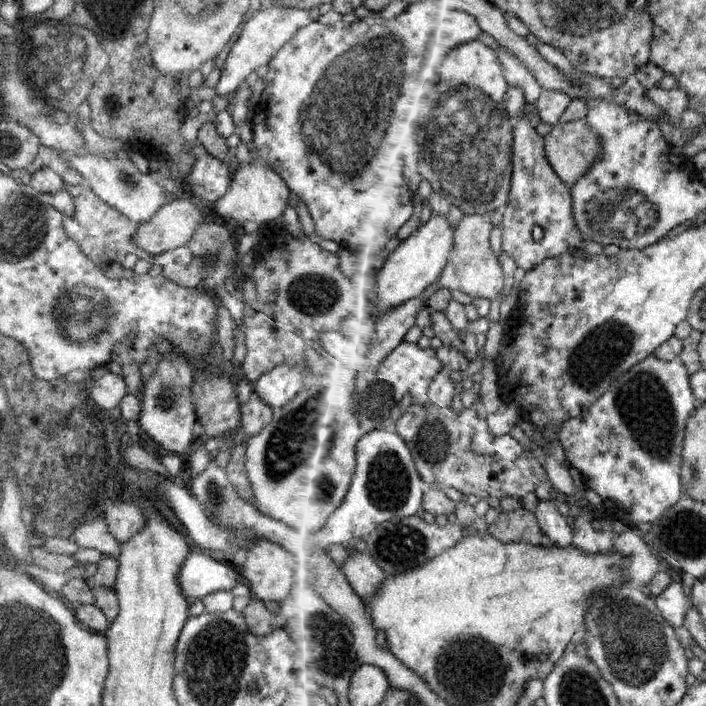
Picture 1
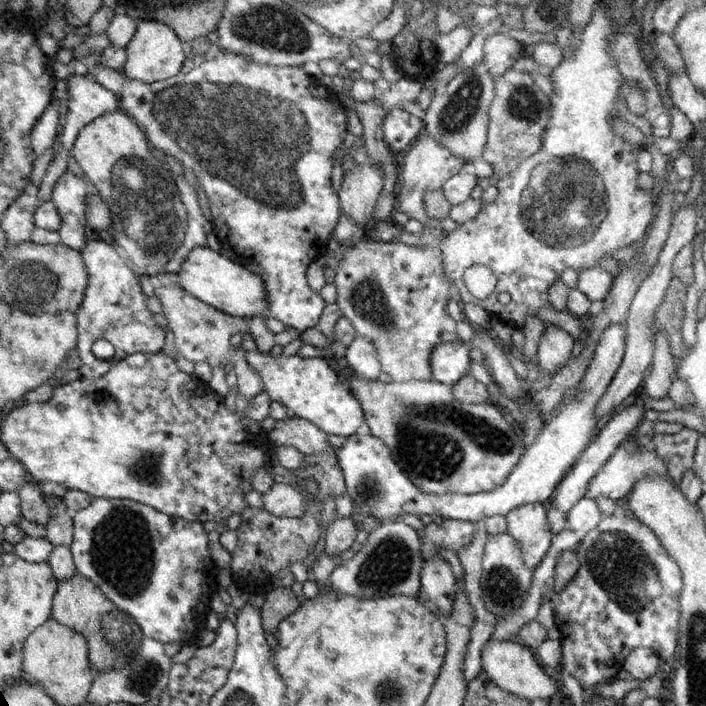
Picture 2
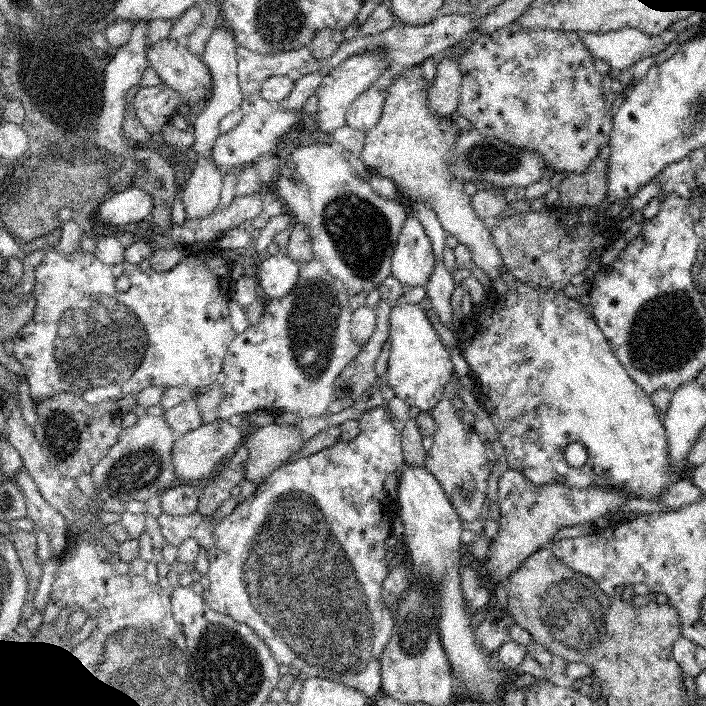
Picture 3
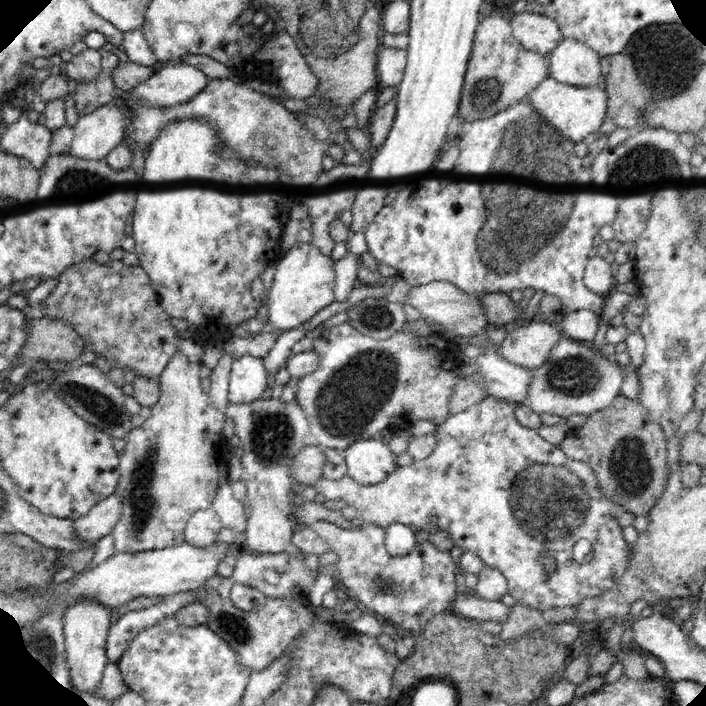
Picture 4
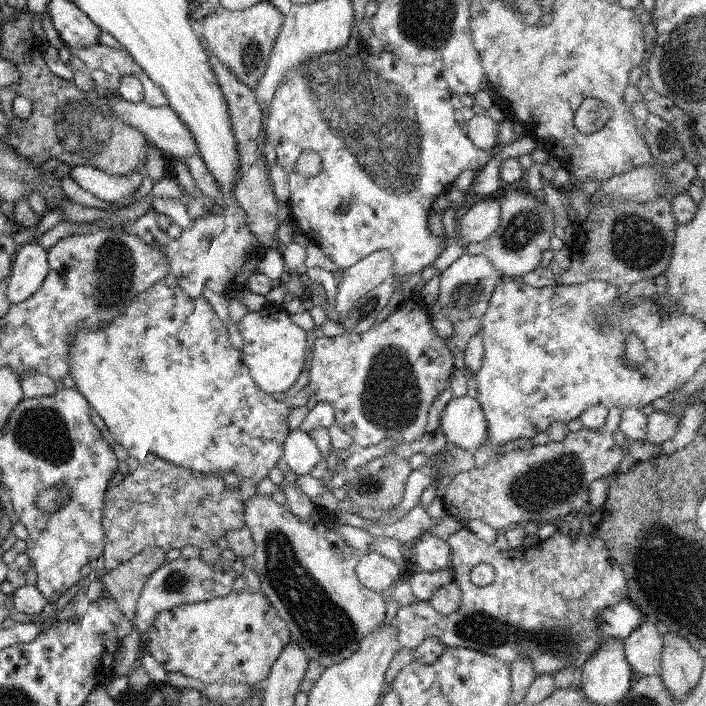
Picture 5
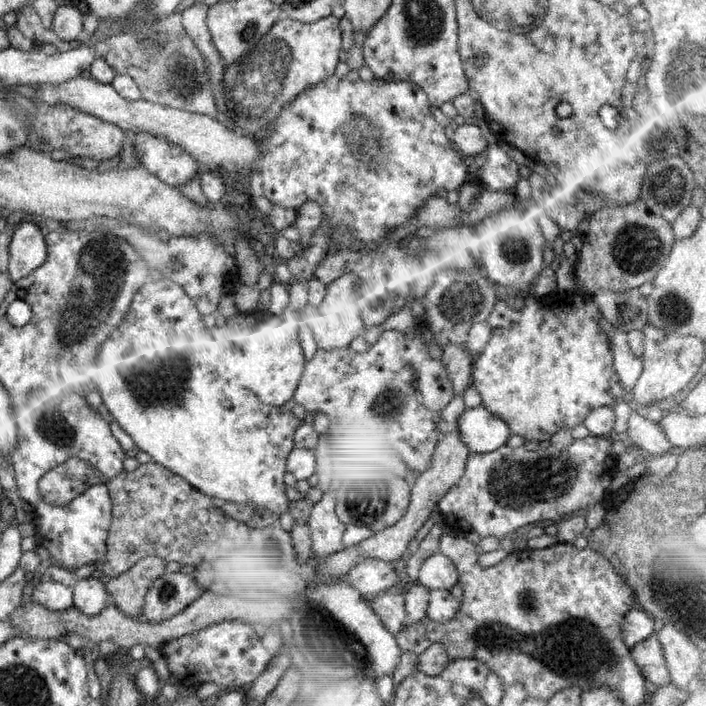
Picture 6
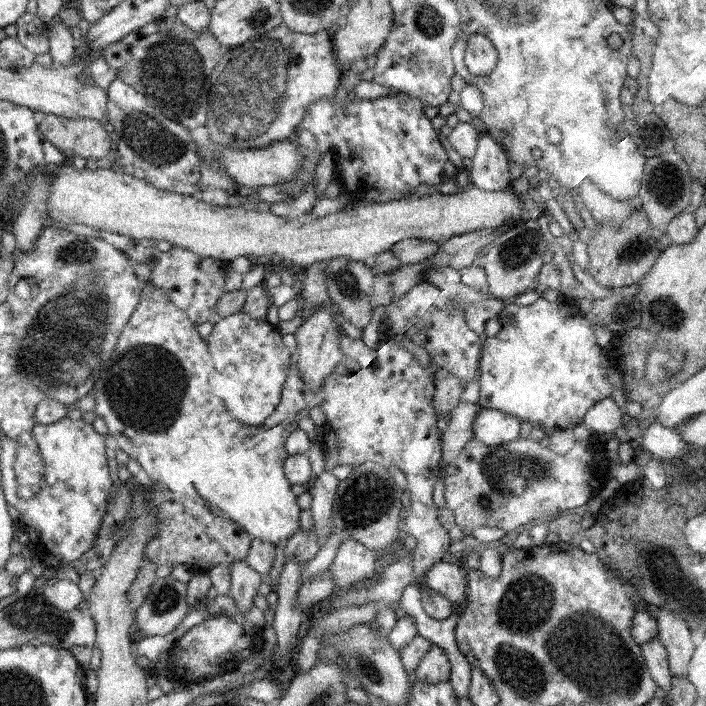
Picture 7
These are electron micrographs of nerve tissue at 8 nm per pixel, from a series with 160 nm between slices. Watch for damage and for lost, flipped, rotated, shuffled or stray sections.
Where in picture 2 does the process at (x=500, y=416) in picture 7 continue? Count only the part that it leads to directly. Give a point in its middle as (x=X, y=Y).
(x=450, y=361)

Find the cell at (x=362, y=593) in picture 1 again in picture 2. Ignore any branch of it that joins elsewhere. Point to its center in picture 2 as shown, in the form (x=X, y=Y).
(x=438, y=580)

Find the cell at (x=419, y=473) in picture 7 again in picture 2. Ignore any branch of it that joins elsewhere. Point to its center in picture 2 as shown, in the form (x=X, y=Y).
(x=396, y=295)

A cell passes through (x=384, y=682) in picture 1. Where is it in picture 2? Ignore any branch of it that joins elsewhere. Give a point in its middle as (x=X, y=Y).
(x=510, y=665)

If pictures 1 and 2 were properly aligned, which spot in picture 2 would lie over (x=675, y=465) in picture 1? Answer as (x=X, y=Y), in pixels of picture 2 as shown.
(x=127, y=596)

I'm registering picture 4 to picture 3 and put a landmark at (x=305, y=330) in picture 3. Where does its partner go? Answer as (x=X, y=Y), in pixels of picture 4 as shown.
(x=378, y=387)

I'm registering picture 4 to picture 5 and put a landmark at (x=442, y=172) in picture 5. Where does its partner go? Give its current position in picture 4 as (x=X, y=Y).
(x=536, y=274)

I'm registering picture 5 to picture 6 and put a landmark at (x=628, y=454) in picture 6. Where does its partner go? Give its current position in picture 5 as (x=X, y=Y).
(x=624, y=450)

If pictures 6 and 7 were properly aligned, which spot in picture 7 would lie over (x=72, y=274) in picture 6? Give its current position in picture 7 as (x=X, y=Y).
(x=71, y=277)

